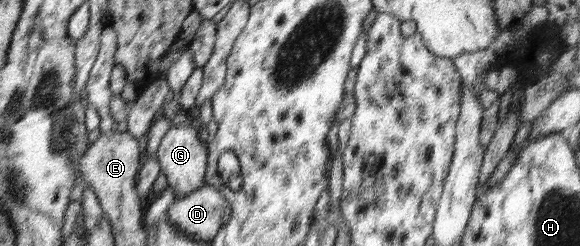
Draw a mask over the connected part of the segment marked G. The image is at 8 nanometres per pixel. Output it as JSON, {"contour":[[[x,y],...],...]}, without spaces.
{"contour":[[[182,122],[173,126],[162,138],[154,158],[160,163],[161,173],[166,176],[176,198],[182,198],[205,184],[207,169],[207,144],[200,142],[197,130]]]}

